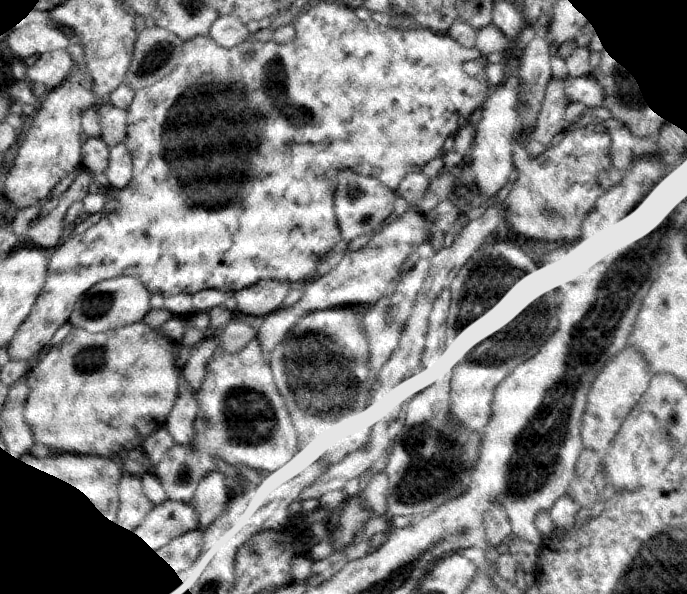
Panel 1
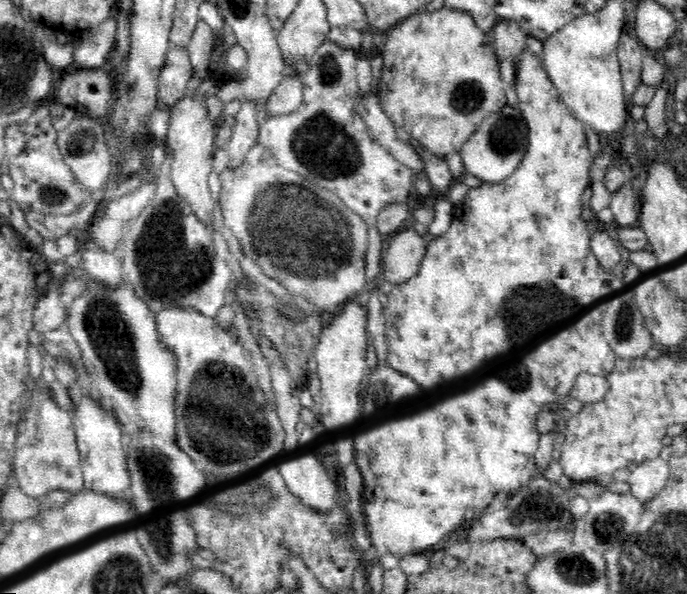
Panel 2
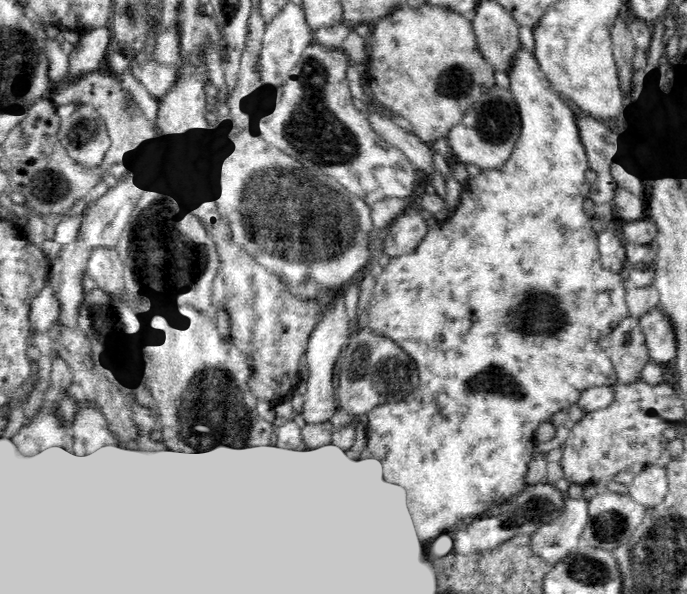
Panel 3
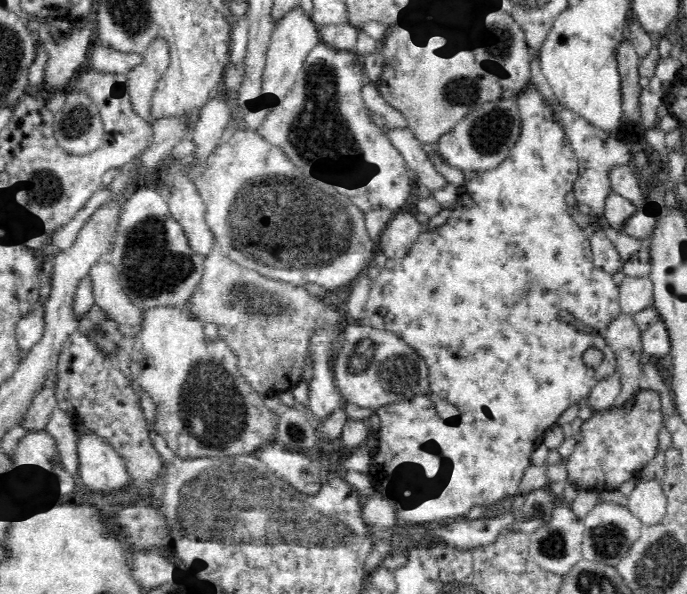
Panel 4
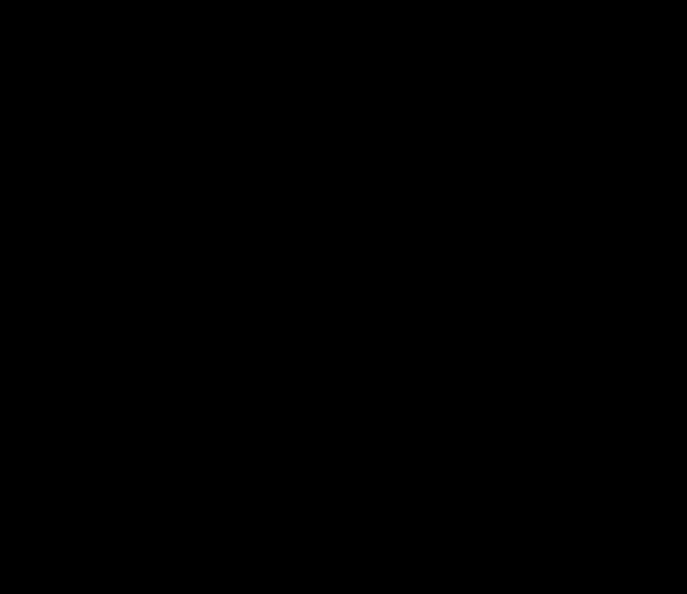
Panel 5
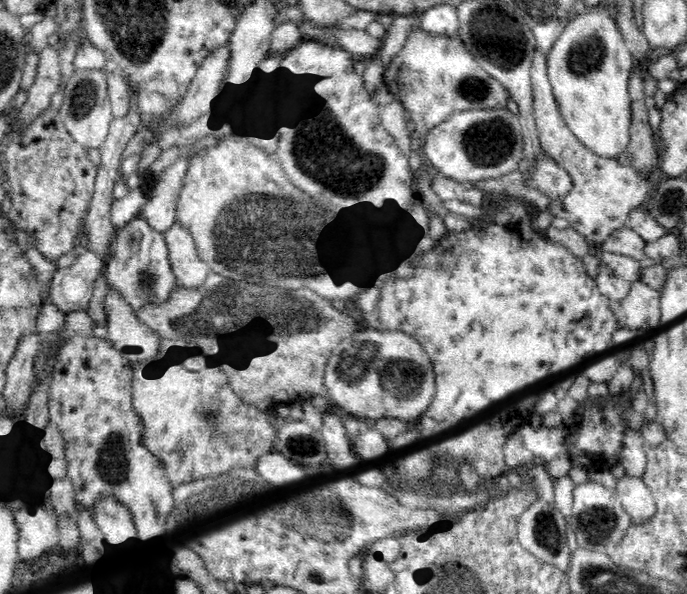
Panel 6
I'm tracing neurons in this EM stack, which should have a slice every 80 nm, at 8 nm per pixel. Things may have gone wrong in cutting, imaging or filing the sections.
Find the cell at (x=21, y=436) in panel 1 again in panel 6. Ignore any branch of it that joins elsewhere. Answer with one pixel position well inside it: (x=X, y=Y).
(x=442, y=22)

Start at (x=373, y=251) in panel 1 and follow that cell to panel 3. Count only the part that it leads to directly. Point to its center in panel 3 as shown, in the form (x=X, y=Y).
(x=329, y=338)

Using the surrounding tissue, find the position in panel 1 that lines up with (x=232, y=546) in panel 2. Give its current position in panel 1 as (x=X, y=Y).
(x=589, y=176)

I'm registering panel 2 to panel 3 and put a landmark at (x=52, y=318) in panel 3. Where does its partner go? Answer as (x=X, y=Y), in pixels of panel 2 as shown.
(x=51, y=331)

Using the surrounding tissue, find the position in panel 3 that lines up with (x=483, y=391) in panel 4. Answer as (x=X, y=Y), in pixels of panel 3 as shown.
(x=472, y=385)

